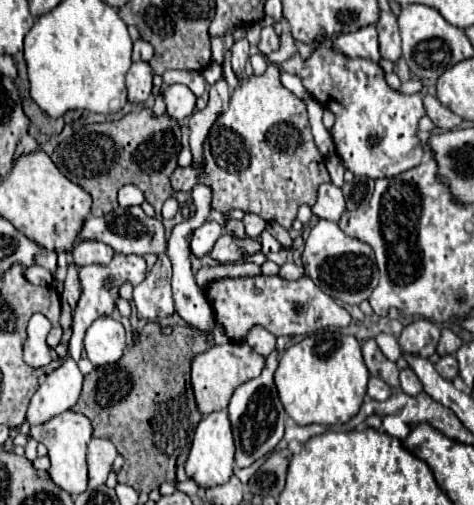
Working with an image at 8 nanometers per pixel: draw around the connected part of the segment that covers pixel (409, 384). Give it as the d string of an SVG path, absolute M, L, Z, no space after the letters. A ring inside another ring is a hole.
M411 368L401 370L401 390L409 396L417 396L423 390L423 384L419 382L417 374Z

